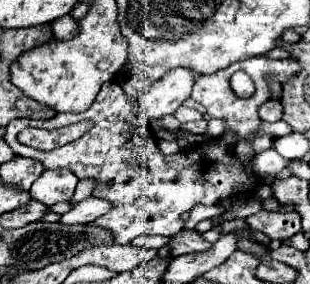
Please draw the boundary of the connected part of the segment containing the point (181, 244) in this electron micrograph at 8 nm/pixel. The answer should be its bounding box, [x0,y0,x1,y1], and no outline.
[170,230,210,256]

